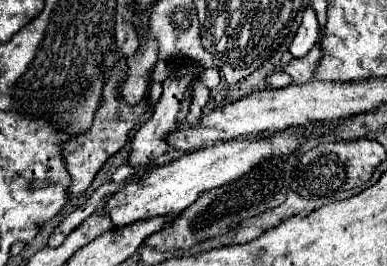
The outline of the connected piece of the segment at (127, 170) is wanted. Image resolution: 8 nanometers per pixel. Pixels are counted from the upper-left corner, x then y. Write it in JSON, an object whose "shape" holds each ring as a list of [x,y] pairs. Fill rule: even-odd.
{"shape":[[[126,163],[116,169],[116,171],[112,174],[112,181],[113,182],[122,182],[124,180],[127,180],[128,178],[134,176],[136,174],[136,170],[133,166]]]}

